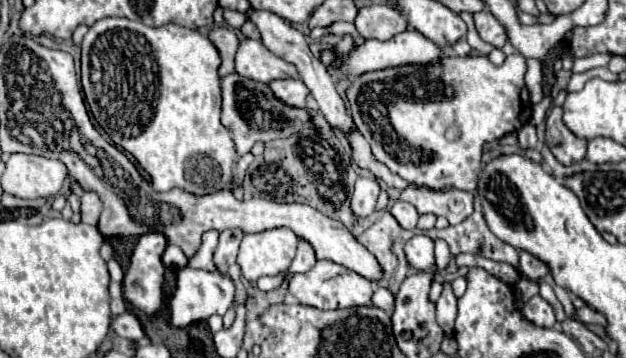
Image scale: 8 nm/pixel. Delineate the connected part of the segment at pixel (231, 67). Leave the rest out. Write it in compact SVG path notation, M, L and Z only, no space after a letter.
M215 28L209 32L209 40L217 46L219 54L221 54L221 68L219 74L227 76L235 72L235 54L239 48L239 38L233 30L227 28Z

